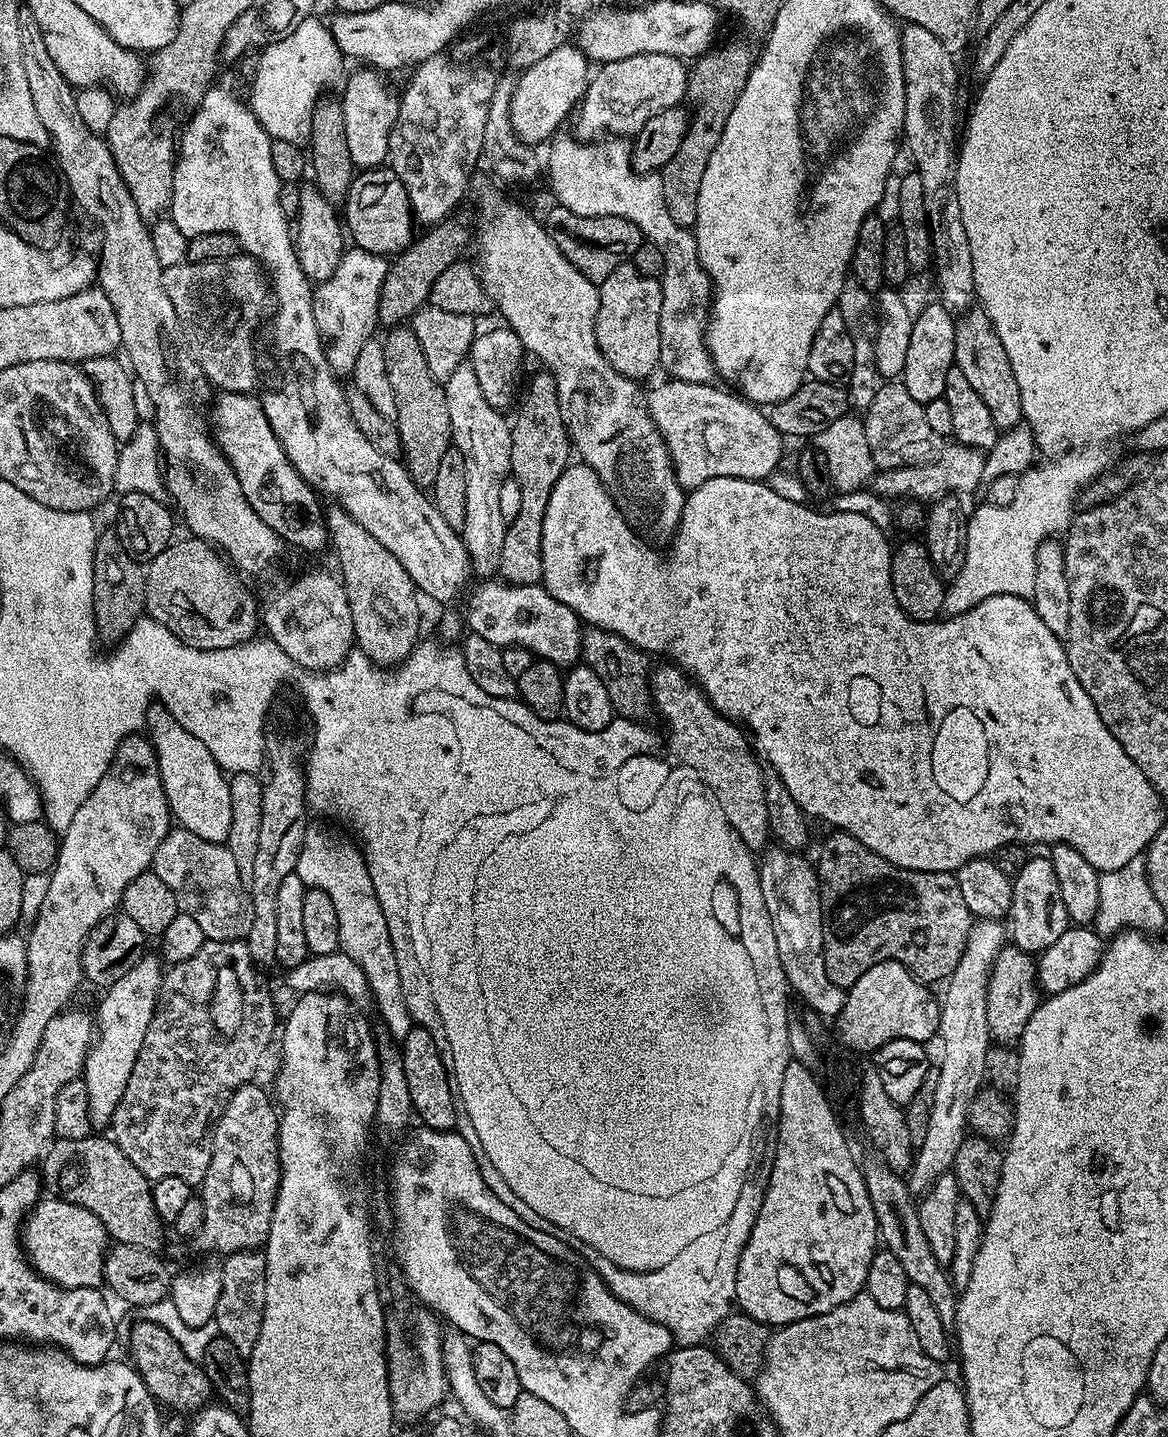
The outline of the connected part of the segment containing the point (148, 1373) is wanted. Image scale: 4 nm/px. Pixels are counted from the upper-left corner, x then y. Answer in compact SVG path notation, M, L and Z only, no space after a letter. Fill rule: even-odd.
M143 1318L137 1320L128 1336L132 1343L130 1360L152 1397L161 1405L169 1404L187 1414L194 1414L205 1407L213 1399L214 1393L203 1367L197 1361L196 1364L192 1361L195 1359L185 1352L184 1345L179 1344L161 1324Z

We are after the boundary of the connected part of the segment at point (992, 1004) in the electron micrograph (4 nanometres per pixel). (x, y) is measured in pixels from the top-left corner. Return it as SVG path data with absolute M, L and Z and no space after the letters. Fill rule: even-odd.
M1006 946L998 954L992 967L992 976L988 979L986 998L988 1035L995 1043L997 1040L1000 1044L1015 1045L1026 1030L1026 1022L1030 1022L1038 1003L1036 969L1037 961L1015 946Z

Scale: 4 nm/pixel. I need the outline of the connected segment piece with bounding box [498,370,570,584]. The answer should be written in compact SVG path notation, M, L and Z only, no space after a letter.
M540 370L540 373L529 382L528 397L523 400L524 397L515 409L516 420L514 416L511 421L510 446L510 476L518 482L522 502L518 506L518 515L508 521L506 538L502 541L502 558L498 572L510 584L538 584L544 579L542 522L546 518L550 494L570 463L570 437L568 427L564 425L562 418L562 406L558 406L556 383L547 370Z

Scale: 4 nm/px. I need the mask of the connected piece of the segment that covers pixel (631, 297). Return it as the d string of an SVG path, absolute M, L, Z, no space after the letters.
M630 262L619 264L605 280L599 281L600 305L596 315L596 341L610 366L626 378L637 382L657 371L660 363L660 319L662 318L662 290L657 277L644 276Z

